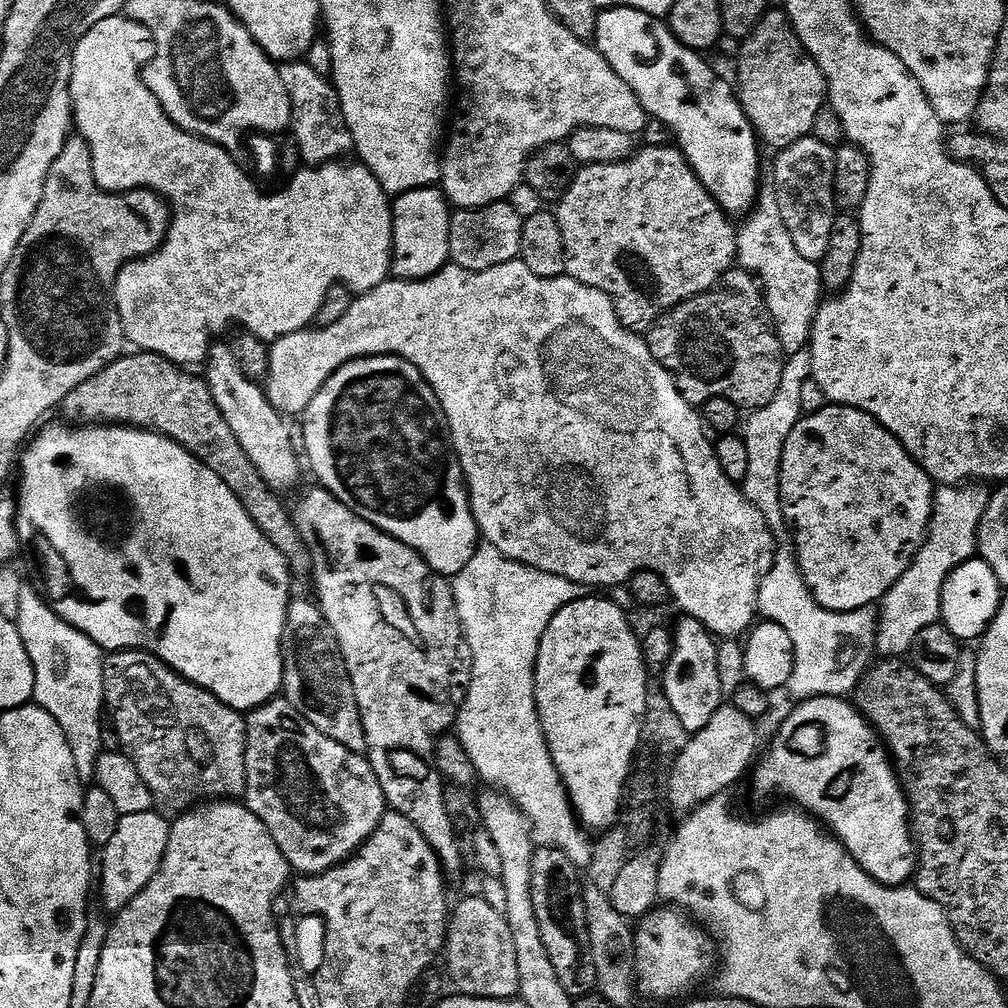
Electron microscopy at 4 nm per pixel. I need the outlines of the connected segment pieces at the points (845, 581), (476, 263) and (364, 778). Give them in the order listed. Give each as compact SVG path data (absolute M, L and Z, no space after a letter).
M833 404L818 410L817 413L801 416L798 426L790 430L790 438L786 438L786 450L782 450L780 493L784 507L784 523L788 525L790 539L796 545L796 560L800 564L802 578L812 597L831 612L853 612L859 608L879 605L890 586L894 586L894 582L898 582L898 578L906 574L924 543L924 537L928 535L928 524L932 521L934 481L928 477L923 466L900 445L894 434L886 431L870 414L857 408L844 408L841 404Z
M510 202L453 211L450 222L451 263L468 272L481 272L517 259L522 250L524 222L525 217L520 216Z
M286 698L268 700L262 706L252 709L251 712L247 713L246 723L248 725L248 737L246 738L246 790L242 800L246 807L266 826L266 830L270 830L270 838L274 838L274 842L278 842L278 850L282 850L289 869L296 874L317 876L323 872L329 872L334 866L349 860L372 837L374 830L378 830L384 813L389 811L388 799L384 796L382 786L374 774L372 763L368 761L367 755L346 750L346 746L342 746L342 742L334 742L334 738L322 734L322 730L318 730L318 726L314 726L314 722L307 720Z

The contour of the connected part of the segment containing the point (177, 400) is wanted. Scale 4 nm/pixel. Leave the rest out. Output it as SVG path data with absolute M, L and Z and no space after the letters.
M133 351L119 356L94 378L86 378L78 390L66 394L62 405L63 419L84 424L122 424L130 428L142 428L159 436L178 442L194 458L198 458L244 503L246 514L254 518L258 530L286 558L289 569L297 577L312 575L312 556L300 529L296 527L293 513L283 504L281 497L258 474L254 462L246 458L246 450L234 438L214 394L210 394L207 379L195 376L195 371L175 364L153 352Z

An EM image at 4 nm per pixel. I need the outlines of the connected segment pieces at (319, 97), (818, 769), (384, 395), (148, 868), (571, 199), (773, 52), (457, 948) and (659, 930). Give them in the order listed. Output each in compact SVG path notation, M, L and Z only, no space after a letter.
M288 62L280 68L286 94L290 94L292 107L291 135L298 138L299 149L305 165L319 166L339 161L347 152L353 151L352 135L342 114L342 102L336 93L336 86L327 75L324 76L308 62Z
M815 696L795 706L797 708L785 718L780 733L773 738L768 756L761 755L751 773L750 781L756 787L757 794L789 796L793 805L816 817L843 844L854 862L858 862L858 866L862 866L862 870L866 870L866 874L874 877L879 884L907 885L916 871L918 853L912 835L908 800L884 741L855 703L847 699Z
M363 356L360 360L351 360L325 382L322 390L318 390L318 394L305 410L302 420L303 423L305 422L302 448L306 453L307 463L308 460L312 463L313 474L320 479L317 481L323 487L334 493L350 510L354 510L354 514L358 514L378 530L390 534L395 540L400 540L406 546L413 548L435 572L445 578L457 576L466 566L466 562L470 562L470 558L474 558L481 535L472 513L472 502L468 499L468 486L464 482L464 471L452 445L452 435L448 429L446 414L442 410L434 390L414 365L406 362L400 356Z
M156 810L121 816L114 838L103 845L104 857L98 860L98 888L100 884L109 913L120 912L148 885L150 878L158 874L158 866L162 866L162 858L170 842L171 829L169 817Z
M675 146L641 147L633 151L627 160L620 160L616 164L585 164L577 171L572 185L564 191L554 211L558 218L558 226L562 226L562 246L566 250L566 273L573 276L578 282L590 286L594 290L602 290L611 298L616 316L626 327L637 334L647 333L652 324L662 314L666 314L674 306L686 302L703 292L710 292L719 285L725 274L737 263L736 234L737 225L731 224L729 213L720 207L720 203L712 197L702 186L702 182L694 174L690 162L684 153Z
M783 10L765 12L758 26L744 37L739 48L735 83L742 110L757 137L765 145L768 143L772 150L779 150L794 146L794 142L810 136L814 130L814 118L818 118L826 106L828 82L818 62L814 62L802 46L788 15Z
M473 894L473 896L468 896L465 898L464 901L461 902L460 905L457 906L457 908L455 905L455 907L453 907L451 909L450 919L448 922L448 939L446 941L446 957L447 956L448 956L448 972L449 972L449 973L447 972L447 975L450 977L450 980L451 980L450 975L452 975L452 980L454 983L456 983L455 991L457 993L460 993L460 994L463 994L466 996L477 996L478 998L482 998L483 1000L511 1000L513 998L519 997L520 987L518 986L518 957L514 955L514 938L510 938L510 926L508 925L507 919L506 919L504 913L499 912L498 910L494 910L494 906L490 906L490 902L486 902L484 900L483 896L481 896L479 894Z
M676 906L664 907L668 908L653 908L635 929L636 982L639 991L652 1000L679 1001L691 993L692 984L717 971L718 945L689 913Z

